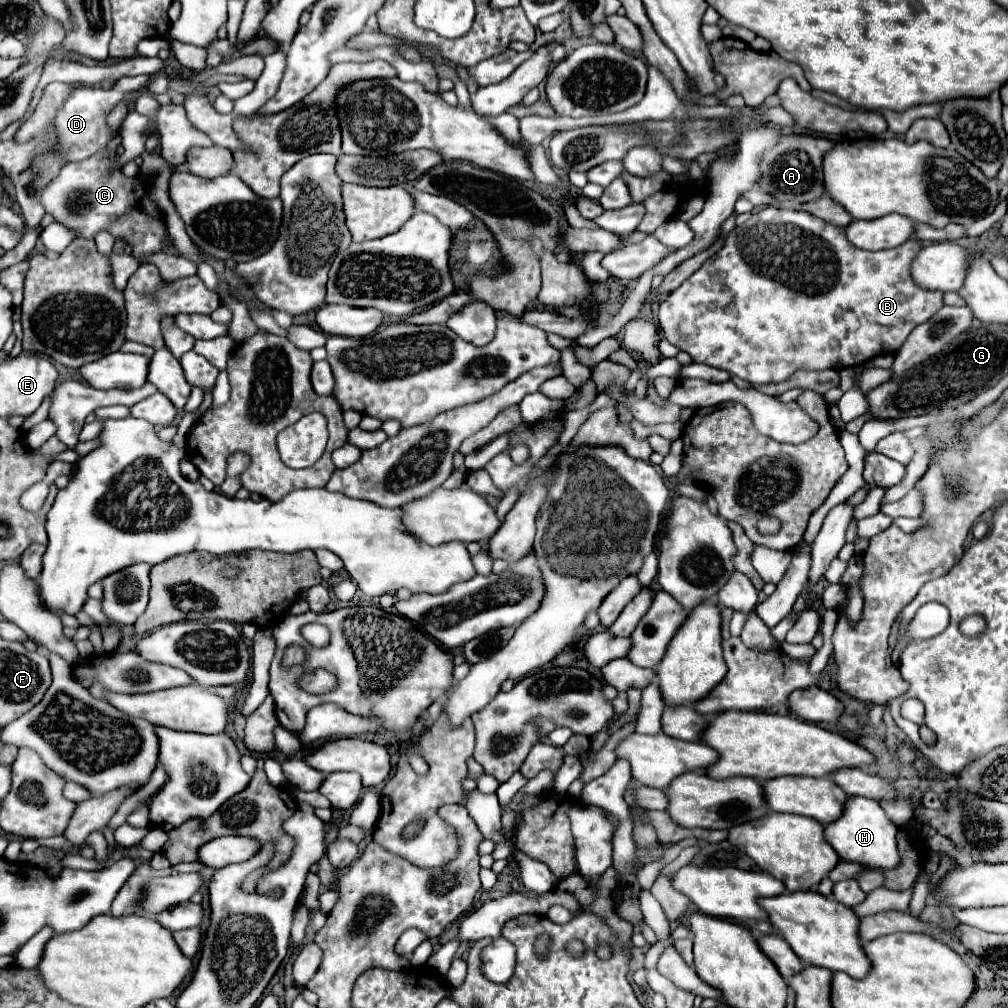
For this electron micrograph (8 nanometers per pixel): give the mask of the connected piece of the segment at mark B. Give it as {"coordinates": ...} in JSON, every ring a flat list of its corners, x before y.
{"coordinates":[[764,207,762,211,754,213,752,219,748,219,742,227,736,227,734,231,730,231,730,235,726,237,724,247,712,255,708,261,704,261,704,265,692,273,676,291,672,291,662,303,660,303,660,327,664,337,676,345,678,349,686,351,688,355,692,355,692,359,696,363,706,363,710,367,716,369,724,369,730,371,732,375,738,375,740,379,746,379,754,385,762,385,762,383,780,383,786,381,788,377,792,377,796,371,800,369,840,369,840,367,856,367,856,365,864,365,866,361,874,359,876,355,886,355,886,353,896,353,900,349,900,345,906,341,908,333,928,321,942,305,942,291,930,291,924,289,920,285,914,283,912,275,910,275,910,265,914,261,914,257,918,255,918,251,922,249,922,243,918,239,906,241,904,245,896,247,896,249,884,249,884,251,864,251,854,247,848,239,846,239,846,231,830,225,826,221,820,221,818,217,812,217,806,211,794,211,794,209,784,209,784,207]]}

